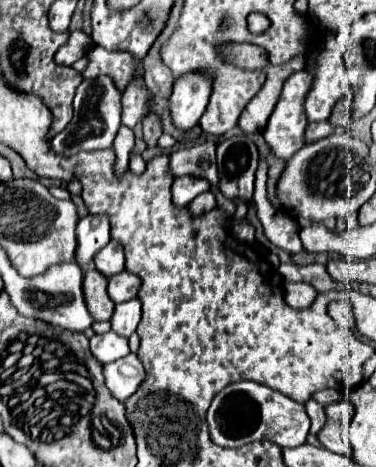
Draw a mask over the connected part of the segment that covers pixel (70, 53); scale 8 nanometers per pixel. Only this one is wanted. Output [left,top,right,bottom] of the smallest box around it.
[54,31,92,65]

